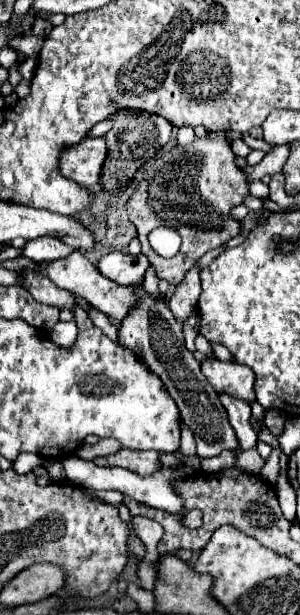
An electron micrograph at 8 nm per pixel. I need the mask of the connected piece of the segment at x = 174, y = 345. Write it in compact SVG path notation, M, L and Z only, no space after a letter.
M143 294L135 310L121 322L117 344L135 352L147 364L147 368L161 378L167 392L173 396L173 400L179 406L183 424L195 434L197 456L211 458L211 456L219 456L227 448L237 450L237 436L233 436L233 428L229 428L225 408L219 402L215 388L205 380L201 372L201 364L185 348L181 324L175 320L165 300Z

